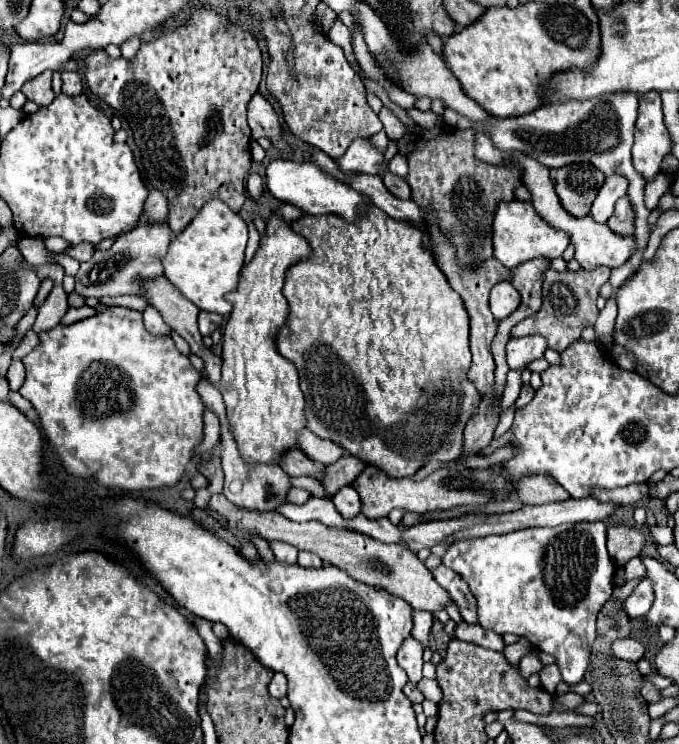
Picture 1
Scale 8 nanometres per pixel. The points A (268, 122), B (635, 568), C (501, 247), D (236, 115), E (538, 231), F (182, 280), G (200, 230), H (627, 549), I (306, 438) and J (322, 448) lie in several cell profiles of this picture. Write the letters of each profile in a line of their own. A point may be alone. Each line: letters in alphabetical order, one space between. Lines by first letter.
A
B
C E
D
F G
H
I J

